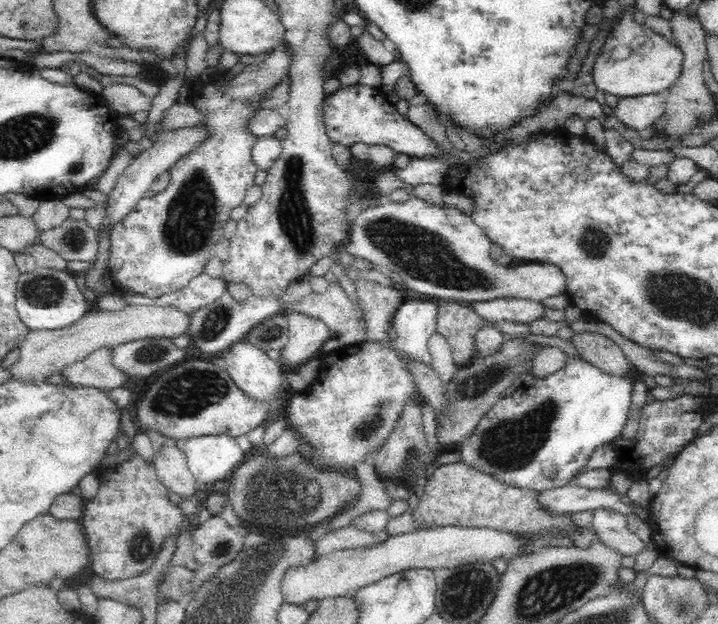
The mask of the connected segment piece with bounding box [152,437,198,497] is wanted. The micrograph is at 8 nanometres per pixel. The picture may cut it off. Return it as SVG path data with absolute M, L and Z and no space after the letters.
M166 437L159 451L153 456L160 480L171 492L184 497L196 490L197 478L190 472L185 450L178 439Z

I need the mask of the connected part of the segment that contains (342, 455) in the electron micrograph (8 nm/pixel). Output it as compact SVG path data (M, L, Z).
M364 340L327 354L315 383L289 401L285 410L287 424L321 446L323 451L317 458L323 466L347 469L345 463L354 466L357 461L370 461L372 450L393 430L404 396L415 391L419 395L414 377L402 367L396 355L377 344L372 348Z

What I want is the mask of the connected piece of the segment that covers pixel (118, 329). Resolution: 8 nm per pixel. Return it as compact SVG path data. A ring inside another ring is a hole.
M126 304L120 310L104 308L92 309L74 324L60 330L31 330L19 346L21 355L19 361L10 367L13 378L45 379L48 375L59 374L66 364L88 356L94 348L102 344L118 346L128 340L150 338L150 336L179 336L187 332L191 321L190 310L181 304L166 304L166 306L146 304Z

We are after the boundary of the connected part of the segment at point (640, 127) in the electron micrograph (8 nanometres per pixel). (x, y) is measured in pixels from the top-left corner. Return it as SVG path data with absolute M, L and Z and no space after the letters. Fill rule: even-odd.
M660 92L619 97L614 112L619 120L643 133L651 131L654 122L665 112L665 100Z

